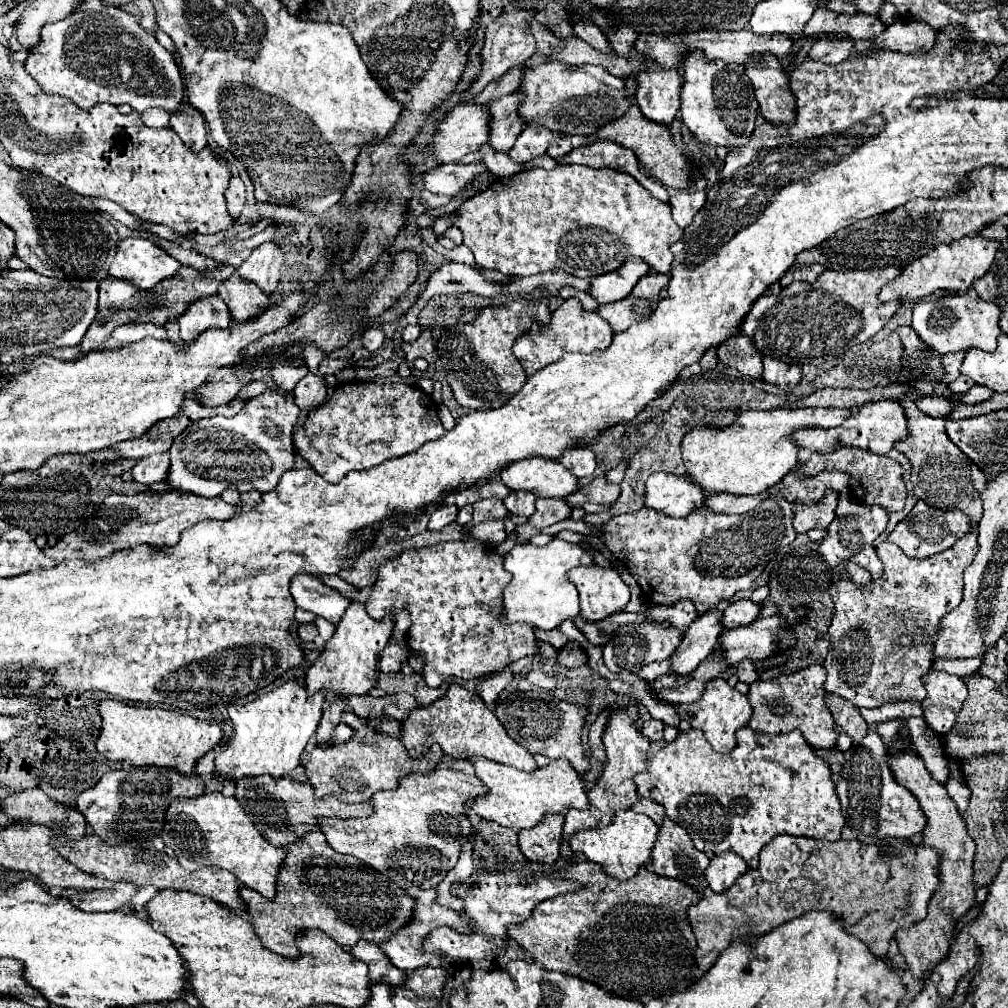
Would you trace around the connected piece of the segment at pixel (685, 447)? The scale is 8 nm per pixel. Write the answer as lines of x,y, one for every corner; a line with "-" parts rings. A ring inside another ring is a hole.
776,408
776,410
748,410
742,412
730,426
700,426
684,434
680,450
688,480
702,486
706,492
728,492
728,494
760,494
782,480
798,462
798,446
790,434
800,428
834,428
844,422
848,410
842,408

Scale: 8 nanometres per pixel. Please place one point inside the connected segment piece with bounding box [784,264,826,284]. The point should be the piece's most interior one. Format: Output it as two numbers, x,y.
809,273

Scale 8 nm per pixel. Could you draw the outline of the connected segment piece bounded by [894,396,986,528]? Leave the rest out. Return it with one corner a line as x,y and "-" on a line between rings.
900,396
898,402
906,406
908,434
906,438
894,442
894,448
898,448
910,460
910,482
914,486
914,496
938,510
962,510
970,514
970,522
974,522
976,528
976,524
982,518
980,494
986,484
986,474
978,464
970,462
970,458
958,446
950,442
950,438
946,436
944,418
926,416
916,408
916,404
908,396

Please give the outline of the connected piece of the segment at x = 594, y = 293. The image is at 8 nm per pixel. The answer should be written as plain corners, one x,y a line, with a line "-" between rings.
628,258
622,264
622,268
614,270
610,274
592,278
588,292
600,306
616,302
618,298
624,298
626,294
630,294
630,290
636,286
638,278
642,278
648,270
650,270
648,264
642,262
640,258

